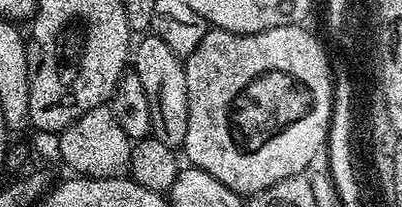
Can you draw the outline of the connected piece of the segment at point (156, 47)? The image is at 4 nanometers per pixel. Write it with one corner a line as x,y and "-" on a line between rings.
148,33
134,47
134,70
142,89
146,89
146,101
150,101
151,138
173,149
183,148
186,141
186,125
190,121
188,86
186,85
185,60
162,37

